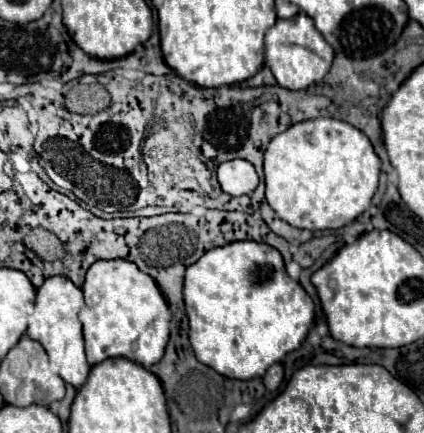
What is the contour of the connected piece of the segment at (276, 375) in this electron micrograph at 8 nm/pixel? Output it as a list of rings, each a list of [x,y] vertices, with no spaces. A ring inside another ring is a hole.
[[[278,363],[278,365],[270,365],[270,369],[264,373],[262,381],[264,381],[264,385],[266,385],[270,391],[274,391],[274,389],[280,387],[282,377],[284,377],[284,369],[282,369],[282,365]]]

